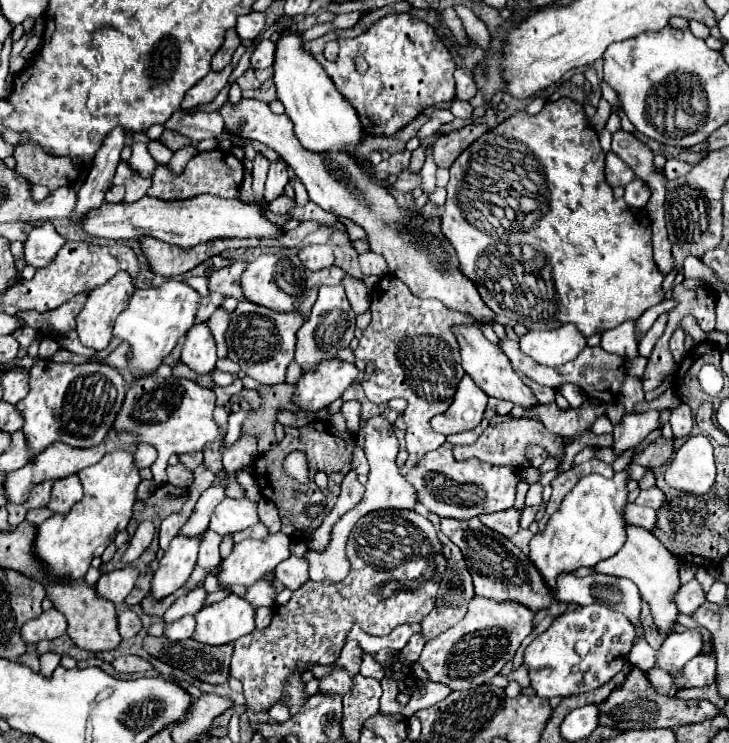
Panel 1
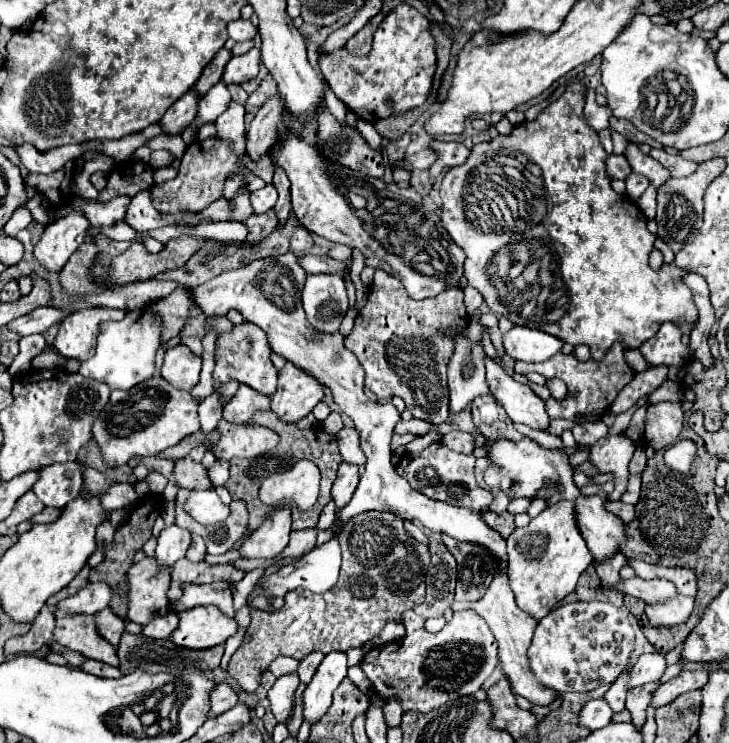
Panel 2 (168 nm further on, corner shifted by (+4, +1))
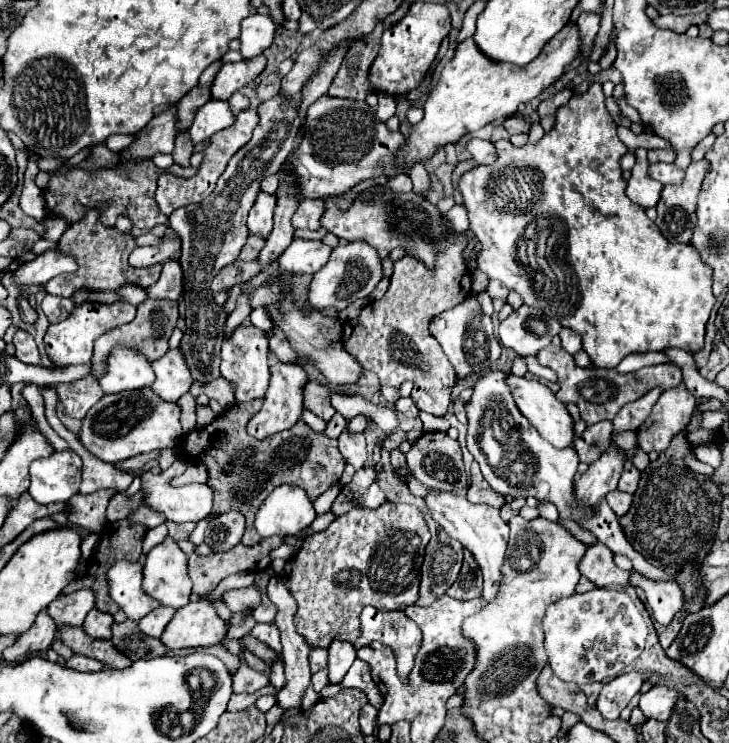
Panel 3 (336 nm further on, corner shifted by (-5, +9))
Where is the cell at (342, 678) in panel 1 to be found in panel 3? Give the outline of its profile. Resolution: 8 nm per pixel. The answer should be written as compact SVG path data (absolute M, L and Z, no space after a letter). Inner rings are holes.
M311 650L309 654L309 666L311 666L311 672L319 672L321 668L327 666L327 650Z

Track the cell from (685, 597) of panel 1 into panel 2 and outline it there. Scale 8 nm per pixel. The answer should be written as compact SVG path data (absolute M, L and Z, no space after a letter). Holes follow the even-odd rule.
M630 578L630 580L624 580L620 582L618 586L614 586L618 592L624 592L624 594L630 594L634 598L640 598L644 600L646 604L650 602L666 602L670 598L676 598L678 596L678 590L676 586L670 582L670 580L642 580L642 578Z

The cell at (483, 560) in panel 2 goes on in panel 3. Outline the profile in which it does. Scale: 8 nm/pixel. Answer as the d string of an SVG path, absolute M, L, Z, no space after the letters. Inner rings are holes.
M465 550L463 568L455 580L455 584L445 592L447 596L455 600L473 600L481 596L481 572L477 570L477 564L473 562L473 556L469 556L469 550Z

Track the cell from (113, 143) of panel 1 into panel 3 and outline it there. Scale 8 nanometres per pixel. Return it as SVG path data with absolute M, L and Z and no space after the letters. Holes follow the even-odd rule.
M55 248L39 254L27 264L17 266L17 270L13 272L13 282L15 286L41 286L53 276L73 270L77 270L77 262L73 262L73 258L69 256L61 256L61 252Z

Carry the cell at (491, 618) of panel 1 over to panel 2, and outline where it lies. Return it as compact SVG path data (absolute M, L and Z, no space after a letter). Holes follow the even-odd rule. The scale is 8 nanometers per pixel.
M474 610L454 612L452 620L446 622L438 634L426 632L424 620L414 612L406 612L402 622L406 626L406 636L370 650L362 668L372 686L380 690L380 696L400 698L404 710L418 710L426 714L428 710L452 700L456 694L474 694L498 664L498 642L486 620Z

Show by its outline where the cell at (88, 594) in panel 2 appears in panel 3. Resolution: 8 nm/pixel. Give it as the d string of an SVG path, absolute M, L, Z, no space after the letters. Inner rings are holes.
M77 590L73 594L57 596L49 606L47 614L53 618L57 630L65 626L81 626L85 614L93 608L93 594L89 590Z

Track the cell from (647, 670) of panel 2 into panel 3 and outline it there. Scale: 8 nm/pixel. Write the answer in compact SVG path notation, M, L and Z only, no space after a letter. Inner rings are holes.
M627 672L613 680L609 680L597 698L597 710L605 720L617 720L621 710L631 702L631 698L641 690L643 686L643 672Z

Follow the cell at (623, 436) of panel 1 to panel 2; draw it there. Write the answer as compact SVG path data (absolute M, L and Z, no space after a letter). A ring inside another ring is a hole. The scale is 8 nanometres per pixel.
M614 434L614 436L604 436L598 440L592 450L590 450L590 460L598 466L600 472L614 472L616 488L610 494L612 500L620 500L620 496L626 492L628 486L628 462L636 450L636 442L626 434Z

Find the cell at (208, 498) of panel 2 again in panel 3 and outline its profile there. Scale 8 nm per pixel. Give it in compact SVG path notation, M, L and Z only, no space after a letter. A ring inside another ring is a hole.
M176 460L165 472L161 472L161 474L143 472L139 476L141 478L143 504L149 510L153 510L153 512L161 512L167 522L199 522L213 508L213 492L209 492L207 484L189 484L189 486L179 486L179 488L171 485L171 480L185 472L188 465L189 463L185 460Z

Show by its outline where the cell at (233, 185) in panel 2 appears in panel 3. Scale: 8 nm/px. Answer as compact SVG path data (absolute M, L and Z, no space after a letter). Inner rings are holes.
M279 90L271 100L263 102L259 106L259 124L253 132L253 138L231 158L225 174L221 174L215 190L209 194L209 198L205 198L199 204L189 204L183 208L177 208L171 216L169 216L169 226L181 236L181 268L183 268L183 302L185 302L185 322L187 322L187 330L181 338L179 348L183 350L183 356L187 360L187 366L191 370L191 378L193 382L201 382L201 384L209 384L213 380L217 380L219 374L219 352L221 352L221 344L223 344L223 326L227 320L227 314L223 310L223 306L217 306L213 300L213 292L211 292L211 280L229 264L233 264L237 260L237 254L241 252L241 248L245 246L245 240L249 236L247 226L245 226L245 218L259 194L259 184L265 176L269 174L277 174L283 166L283 162L287 160L289 152L295 148L297 142L297 132L301 128L301 118L297 112L297 106L301 104L301 94L293 94L287 96L283 90ZM289 100L289 106L283 108L283 104Z

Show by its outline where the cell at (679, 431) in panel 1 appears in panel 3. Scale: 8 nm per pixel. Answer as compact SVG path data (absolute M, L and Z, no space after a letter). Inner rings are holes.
M685 384L665 390L657 404L653 406L649 418L637 430L637 446L635 450L643 452L663 452L675 434L679 434L691 420L695 410L695 396L685 388Z

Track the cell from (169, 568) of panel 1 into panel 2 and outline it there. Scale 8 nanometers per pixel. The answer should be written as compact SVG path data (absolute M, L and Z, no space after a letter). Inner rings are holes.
M156 558L136 562L128 572L128 620L146 624L160 614L168 614L170 602L166 592L170 588L170 580L172 568L160 568Z

